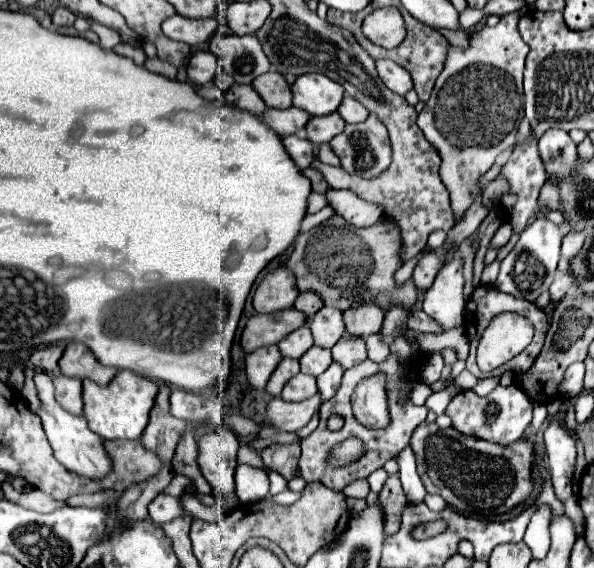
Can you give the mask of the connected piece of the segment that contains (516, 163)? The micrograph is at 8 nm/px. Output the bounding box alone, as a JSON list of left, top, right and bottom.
[502,138,546,232]

